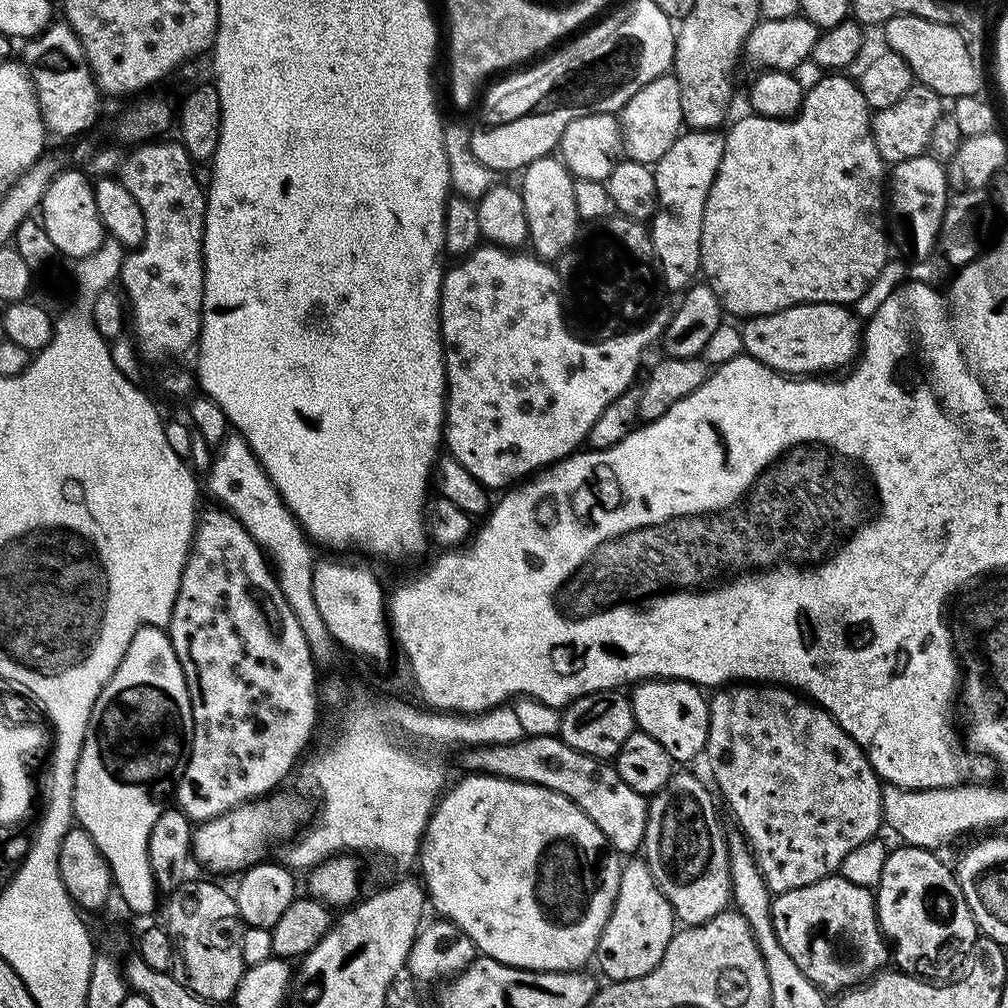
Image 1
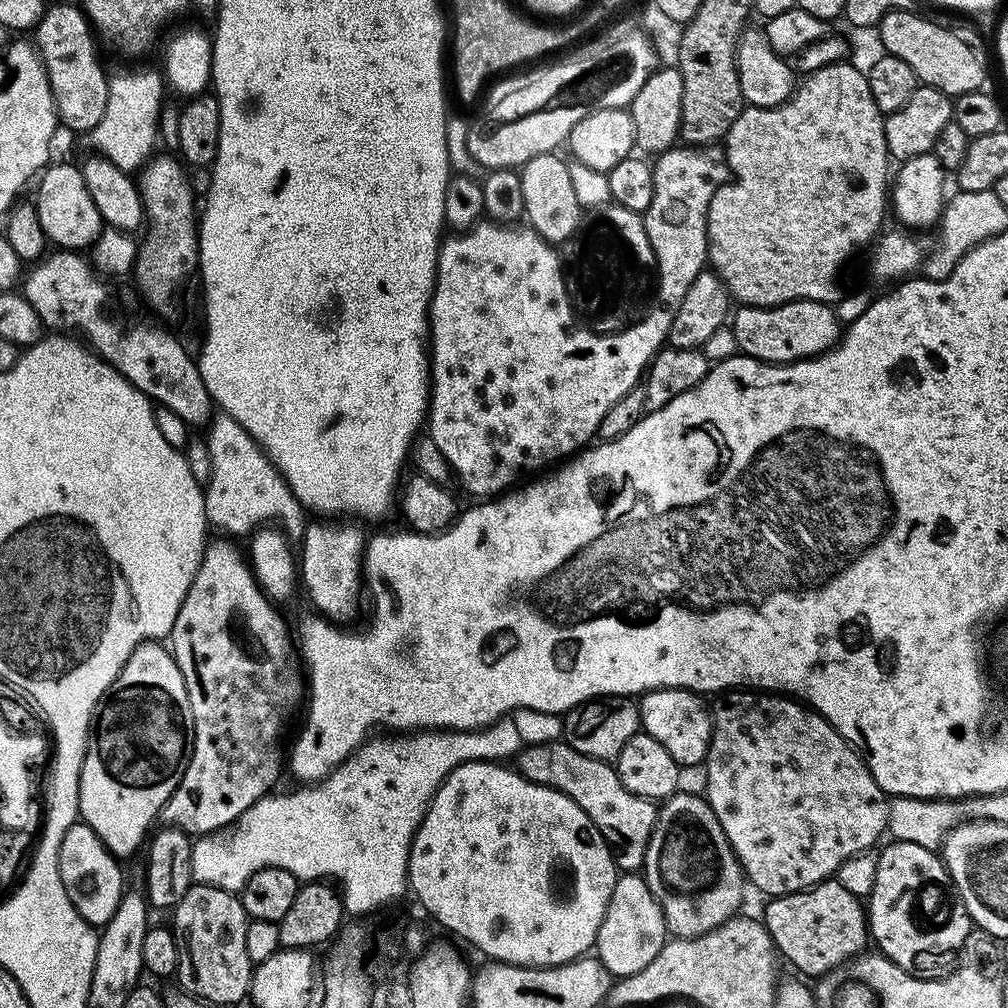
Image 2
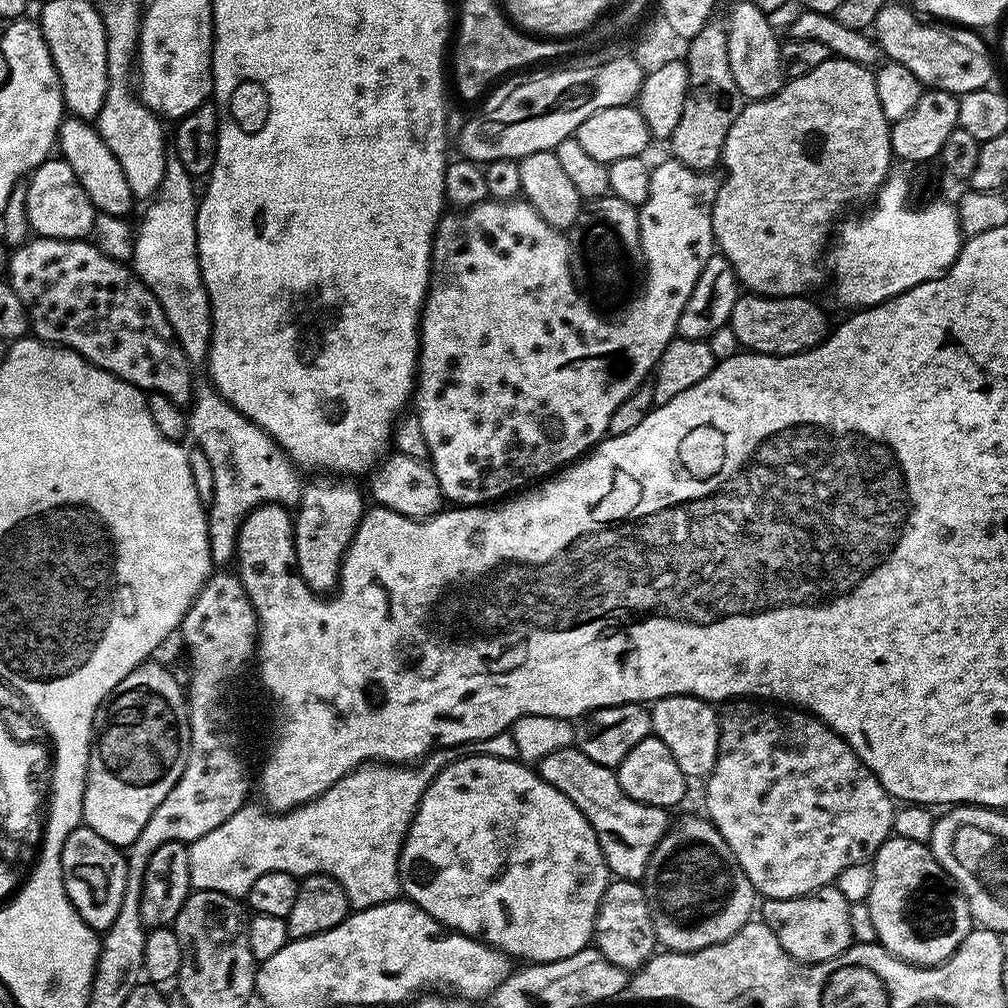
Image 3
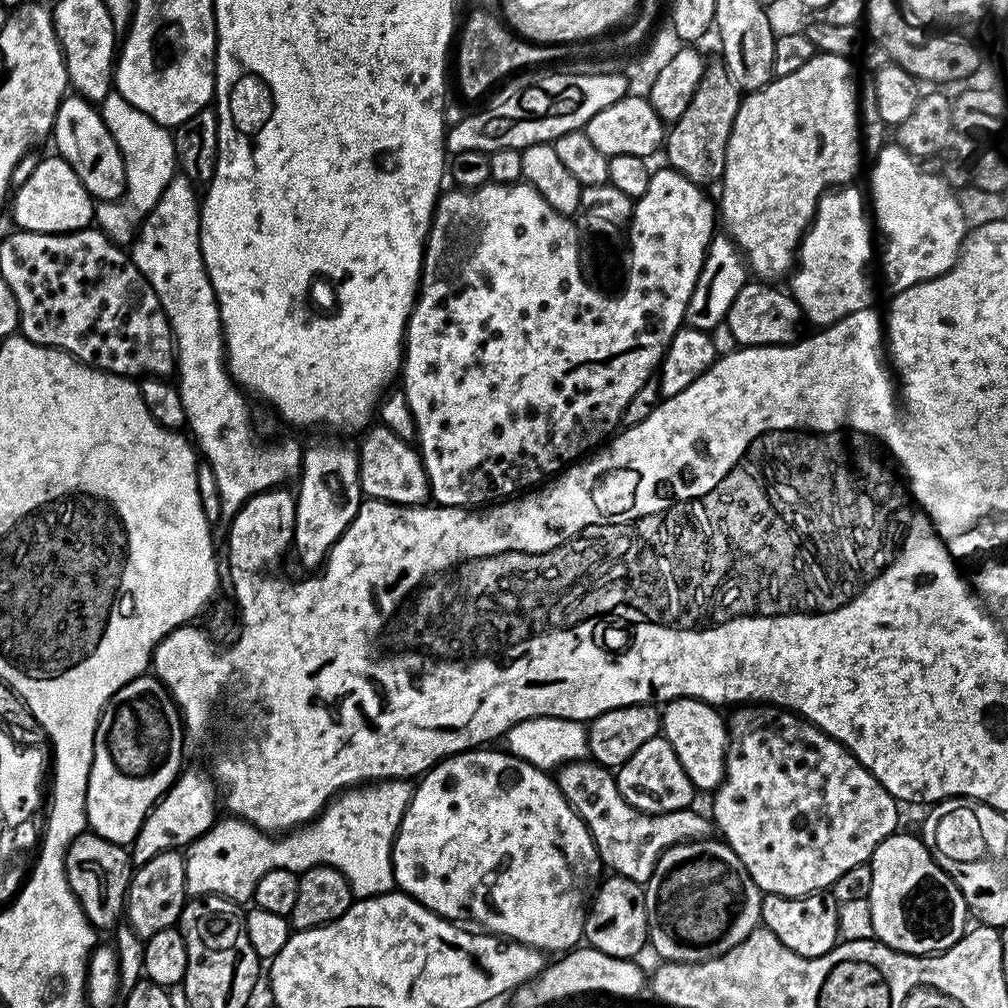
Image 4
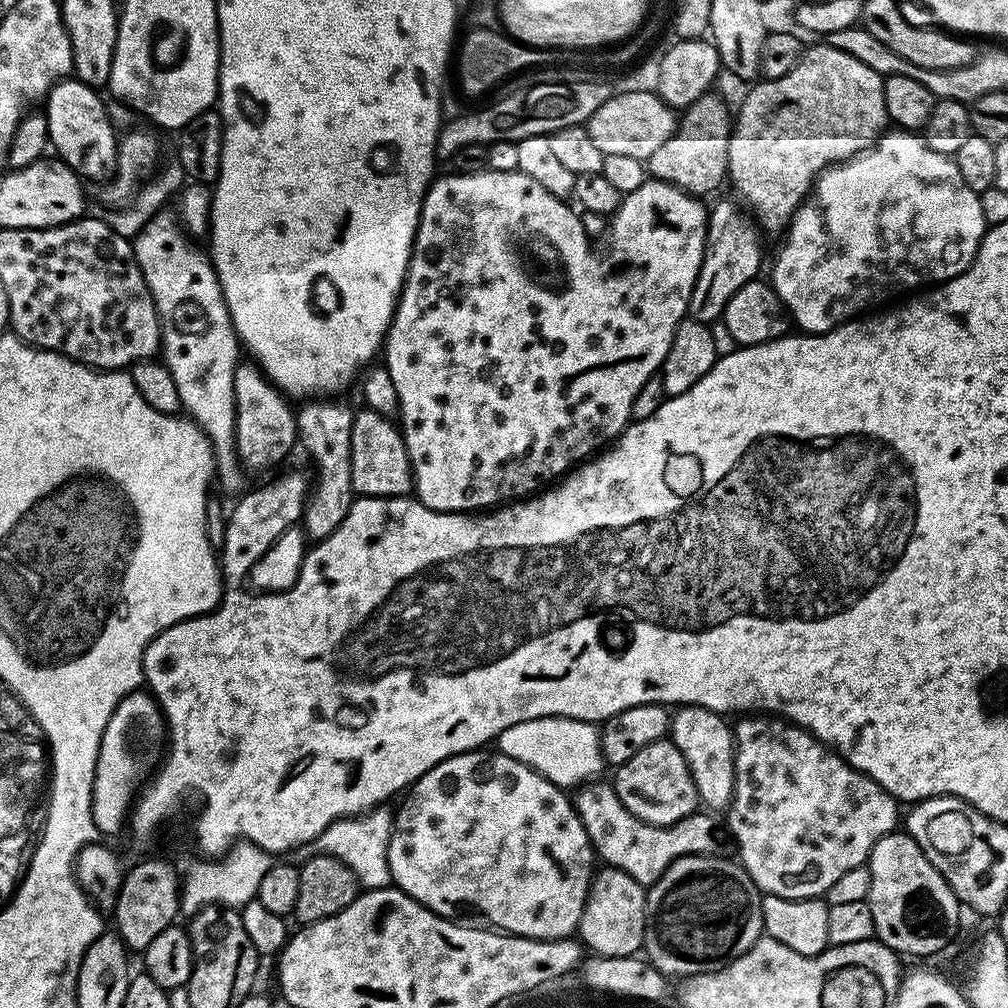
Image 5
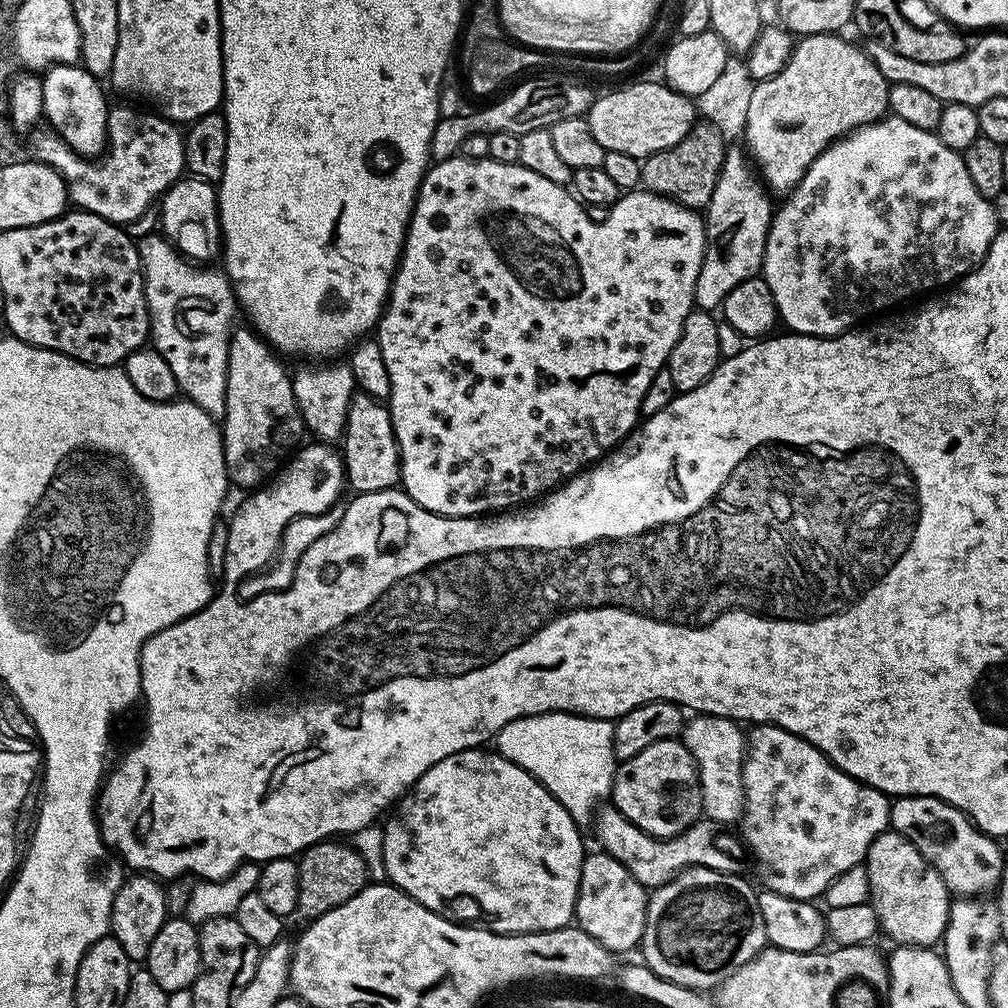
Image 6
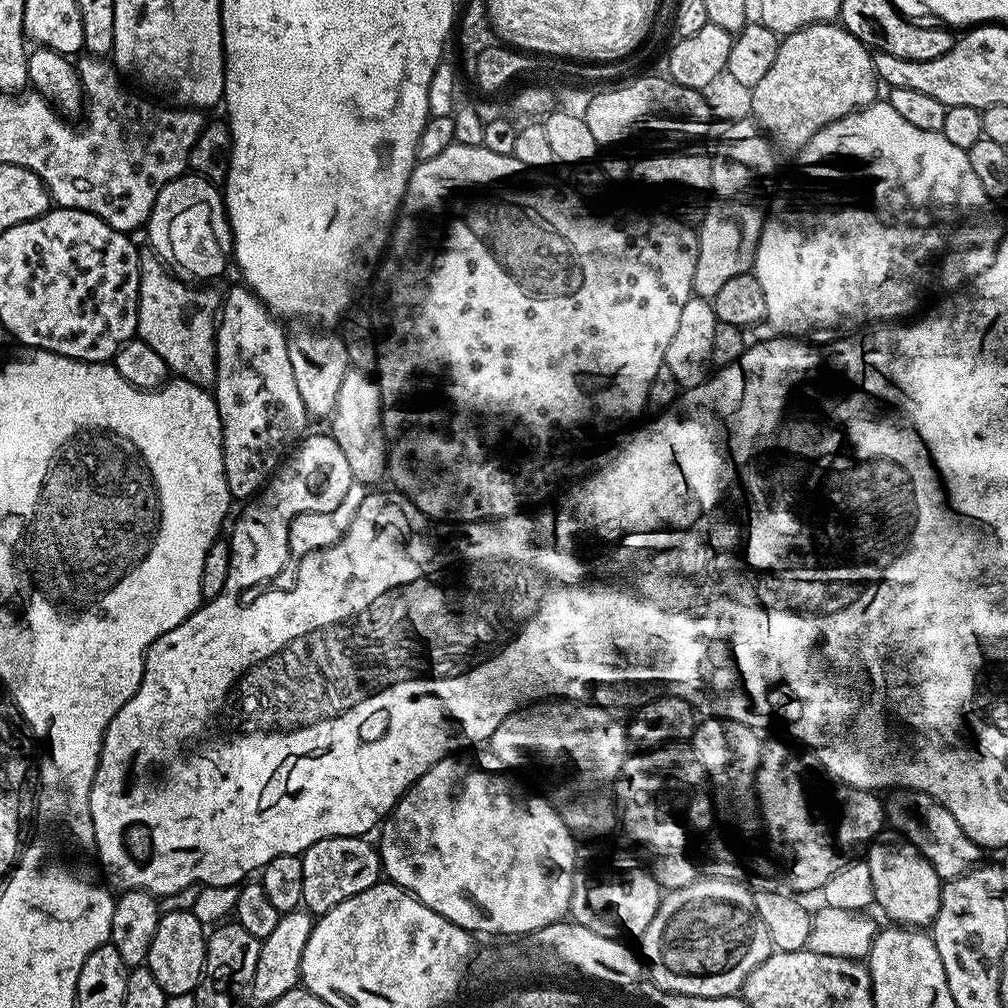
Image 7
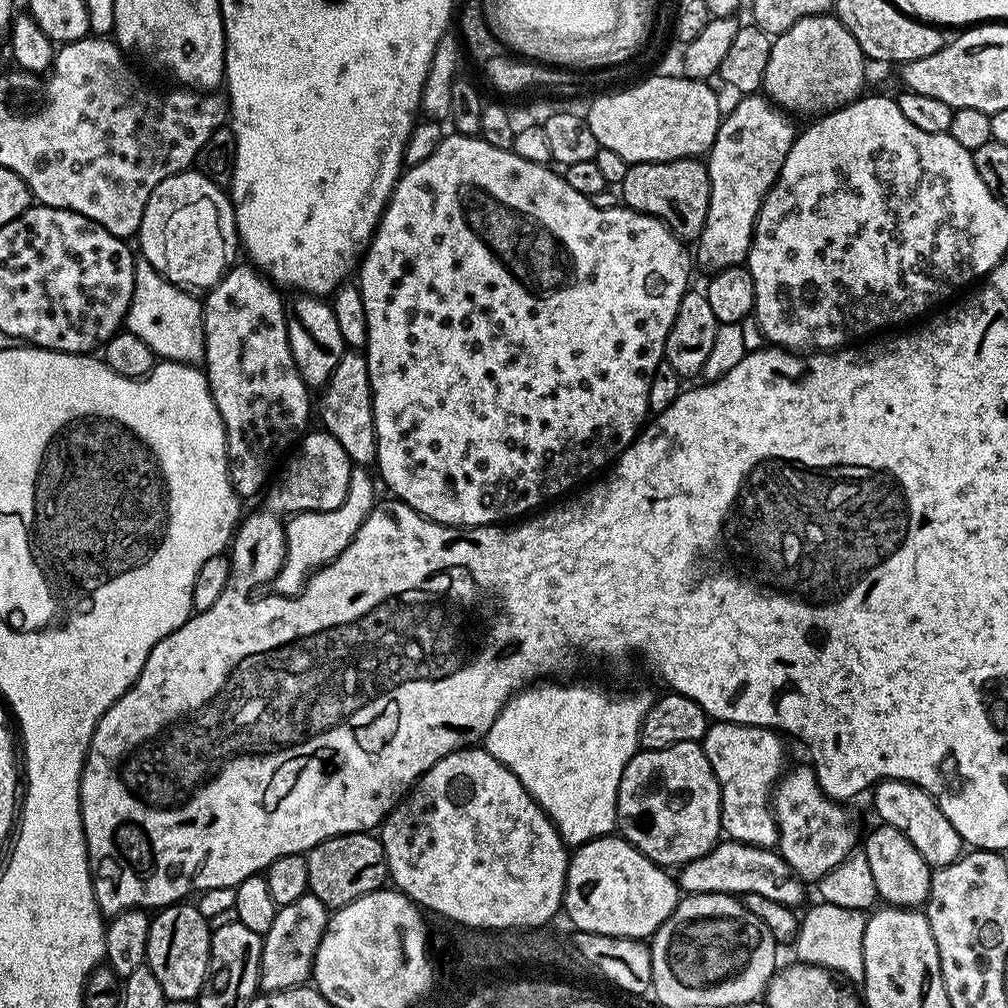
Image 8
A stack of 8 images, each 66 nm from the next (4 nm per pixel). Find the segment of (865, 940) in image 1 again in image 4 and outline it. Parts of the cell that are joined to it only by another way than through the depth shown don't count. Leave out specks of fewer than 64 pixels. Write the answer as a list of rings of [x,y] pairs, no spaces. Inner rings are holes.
[[[827,891],[812,892],[809,896],[765,895],[760,902],[760,922],[778,938],[778,942],[782,942],[782,946],[806,958],[826,954],[841,939],[838,903]]]

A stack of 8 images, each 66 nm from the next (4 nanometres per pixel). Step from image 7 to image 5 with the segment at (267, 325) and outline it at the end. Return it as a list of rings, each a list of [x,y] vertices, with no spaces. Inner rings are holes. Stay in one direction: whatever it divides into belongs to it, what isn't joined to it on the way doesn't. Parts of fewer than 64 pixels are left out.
[[[237,363],[234,374],[234,402],[236,403],[236,457],[240,460],[241,468],[252,472],[264,472],[275,464],[280,464],[295,449],[298,444],[296,435],[296,413],[289,397],[285,396],[255,363]]]

